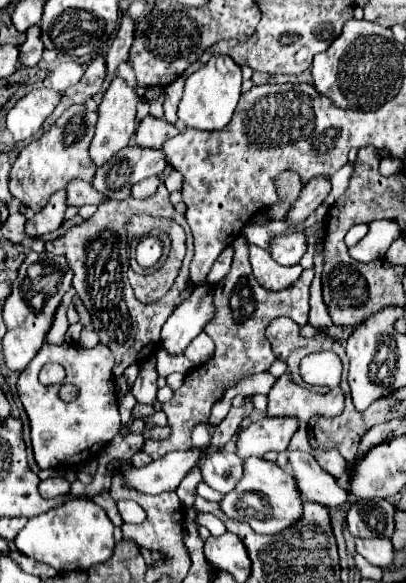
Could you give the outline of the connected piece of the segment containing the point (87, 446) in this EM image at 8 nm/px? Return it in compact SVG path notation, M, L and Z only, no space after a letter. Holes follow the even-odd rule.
M43 344L37 356L29 362L29 366L21 372L17 382L17 392L23 402L23 408L31 422L31 444L35 462L39 468L59 468L81 464L99 454L103 446L107 446L121 428L117 390L113 378L113 354L107 346L97 344L95 348L81 348L75 344ZM47 362L59 362L67 376L65 384L73 384L79 390L79 396L73 402L65 402L59 398L59 384L45 386L39 382L39 370Z

